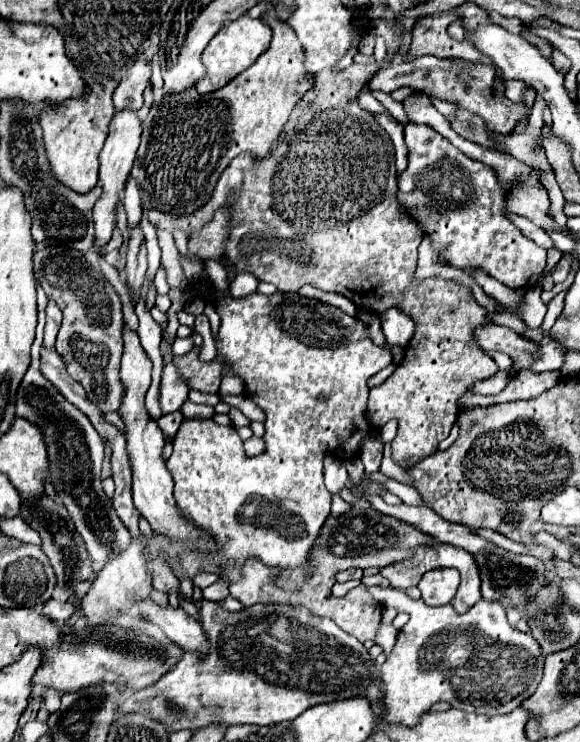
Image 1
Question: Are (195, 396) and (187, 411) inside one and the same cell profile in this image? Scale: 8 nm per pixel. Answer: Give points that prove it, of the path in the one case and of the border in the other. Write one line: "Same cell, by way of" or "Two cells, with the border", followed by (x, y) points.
Two cells, with the border (188, 399), (193, 401), (193, 403), (198, 403), (199, 405), (209, 405), (214, 407)

